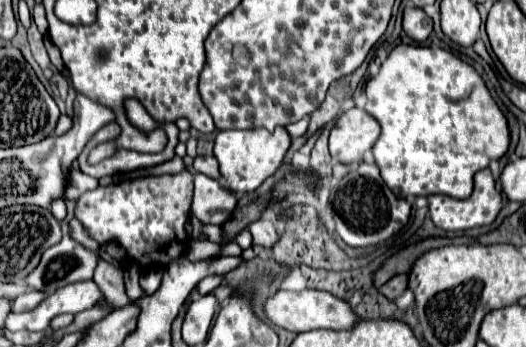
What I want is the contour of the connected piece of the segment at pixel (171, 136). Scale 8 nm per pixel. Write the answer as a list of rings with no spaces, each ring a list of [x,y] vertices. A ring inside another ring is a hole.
[[[162,124],[164,130],[168,130],[168,146],[160,152],[160,154],[140,154],[140,152],[132,152],[132,150],[116,150],[110,158],[98,162],[98,164],[80,164],[82,172],[94,176],[94,178],[104,178],[104,176],[112,176],[116,172],[132,172],[138,168],[152,168],[156,164],[168,162],[176,156],[174,148],[178,144],[178,126],[176,124]]]

